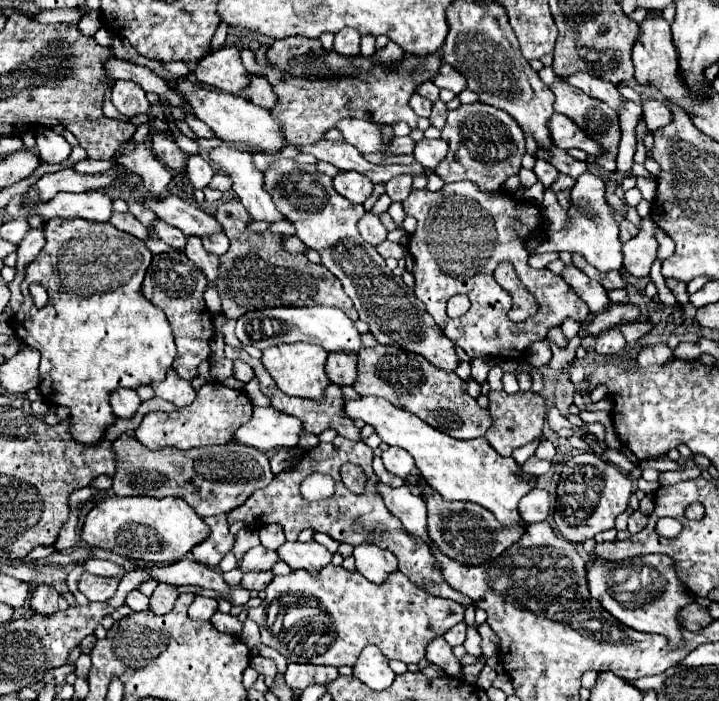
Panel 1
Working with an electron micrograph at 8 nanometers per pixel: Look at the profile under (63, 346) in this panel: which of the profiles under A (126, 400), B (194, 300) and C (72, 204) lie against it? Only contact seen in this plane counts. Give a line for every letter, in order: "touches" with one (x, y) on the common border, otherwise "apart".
A: touches (110, 397)
B: touches (161, 309)
C: touches (77, 217)

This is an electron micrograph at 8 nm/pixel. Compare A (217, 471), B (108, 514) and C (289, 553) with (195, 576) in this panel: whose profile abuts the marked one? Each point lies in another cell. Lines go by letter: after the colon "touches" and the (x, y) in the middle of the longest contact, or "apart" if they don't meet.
A: apart
B: touches (159, 564)
C: apart

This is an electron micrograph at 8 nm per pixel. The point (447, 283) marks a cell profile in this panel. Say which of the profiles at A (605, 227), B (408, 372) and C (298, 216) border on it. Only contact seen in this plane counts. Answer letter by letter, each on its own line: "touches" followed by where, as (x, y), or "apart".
A: touches (530, 235)
B: apart
C: touches (432, 317)

